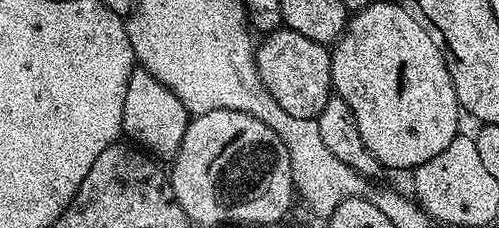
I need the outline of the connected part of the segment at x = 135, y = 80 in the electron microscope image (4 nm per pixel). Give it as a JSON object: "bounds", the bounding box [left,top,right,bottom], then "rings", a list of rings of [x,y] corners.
{"bounds":[122,66,190,157],"rings":[[[139,66],[132,69],[126,86],[126,103],[122,105],[122,132],[133,145],[139,146],[145,153],[153,157],[175,157],[180,149],[182,138],[186,134],[186,126],[190,113],[186,106],[158,78],[151,76],[145,68]]]}

